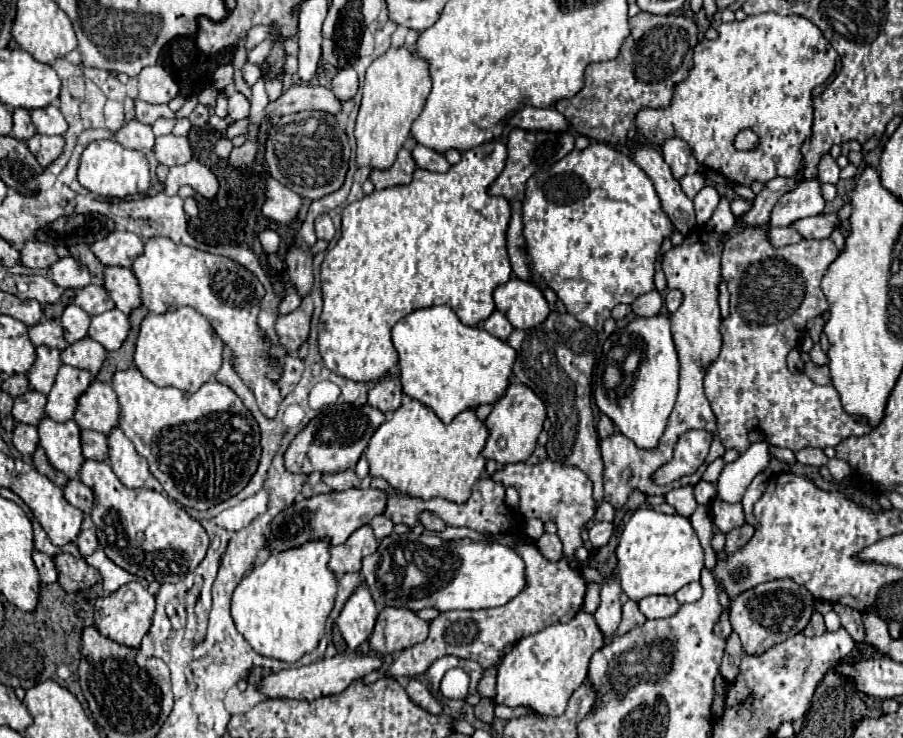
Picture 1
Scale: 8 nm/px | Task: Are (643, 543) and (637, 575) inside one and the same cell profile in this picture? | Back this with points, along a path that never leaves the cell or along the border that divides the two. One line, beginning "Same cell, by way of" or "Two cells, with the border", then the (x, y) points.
Same cell, by way of (637, 568)

